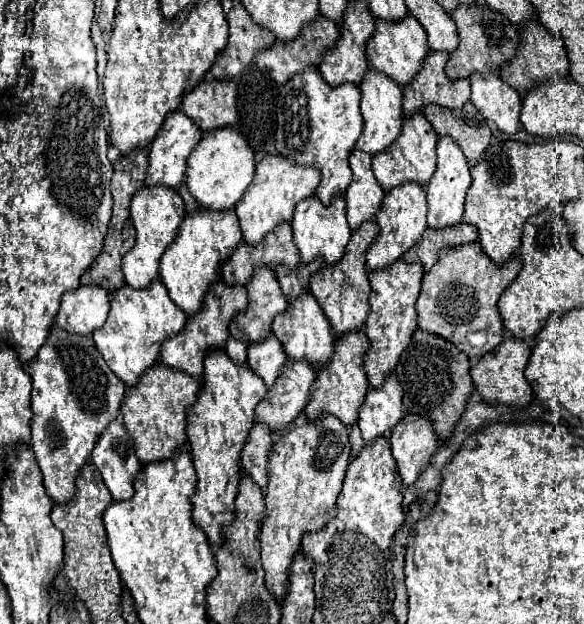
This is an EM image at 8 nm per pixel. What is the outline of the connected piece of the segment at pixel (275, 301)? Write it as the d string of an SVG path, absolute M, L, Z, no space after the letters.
M257 269L257 275L253 275L253 281L247 285L247 293L249 305L245 313L237 313L237 317L233 317L229 333L243 343L253 343L267 337L273 317L285 311L287 299L273 269Z

